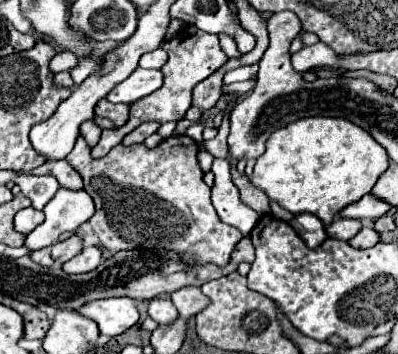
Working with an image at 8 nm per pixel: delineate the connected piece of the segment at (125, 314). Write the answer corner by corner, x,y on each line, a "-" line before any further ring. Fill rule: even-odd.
126,296
94,300
94,302
84,304
78,312
84,314
86,318
92,318
98,324
100,334
110,336
110,338
126,332
140,320
136,300
126,298

